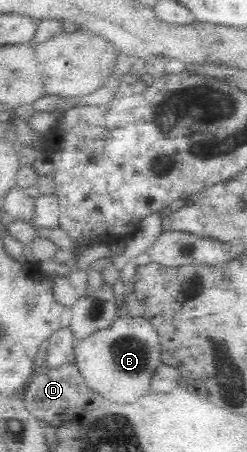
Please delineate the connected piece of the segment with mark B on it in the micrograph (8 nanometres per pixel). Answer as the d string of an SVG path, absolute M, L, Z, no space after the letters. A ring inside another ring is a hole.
M121 315L107 327L74 340L71 360L85 376L87 385L115 401L131 401L149 387L149 375L159 363L159 335L151 319L142 315Z

